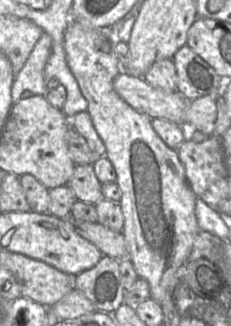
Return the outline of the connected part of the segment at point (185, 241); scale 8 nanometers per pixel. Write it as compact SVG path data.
M72 21L64 34L64 50L69 69L76 78L82 95L88 102L87 112L102 139L107 157L112 163L122 196L119 202L124 216L123 236L128 247L128 258L139 278L145 279L150 287L150 298L158 302L168 297L182 276L194 239L200 228L195 215L197 196L192 191L178 152L168 147L151 124L151 118L136 111L114 90L113 81L122 72L116 55L118 38L112 28L94 28Z

